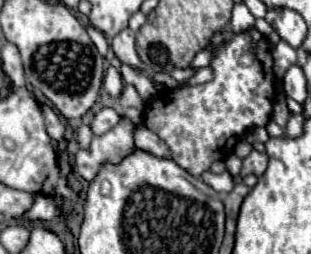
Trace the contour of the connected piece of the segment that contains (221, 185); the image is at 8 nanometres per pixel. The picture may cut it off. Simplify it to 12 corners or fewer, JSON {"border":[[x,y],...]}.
{"border":[[228,171],[202,175],[212,189],[228,193],[234,187],[234,177]]}

